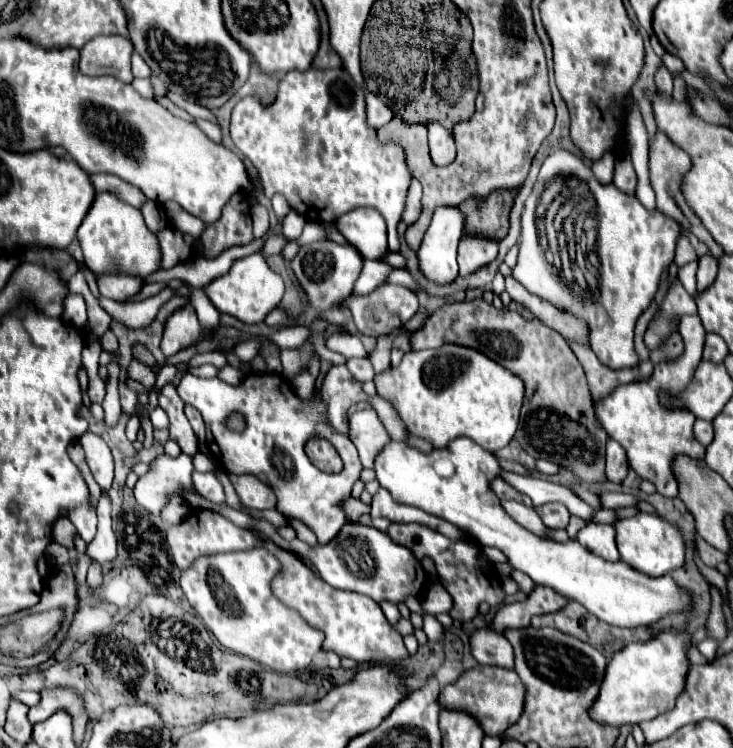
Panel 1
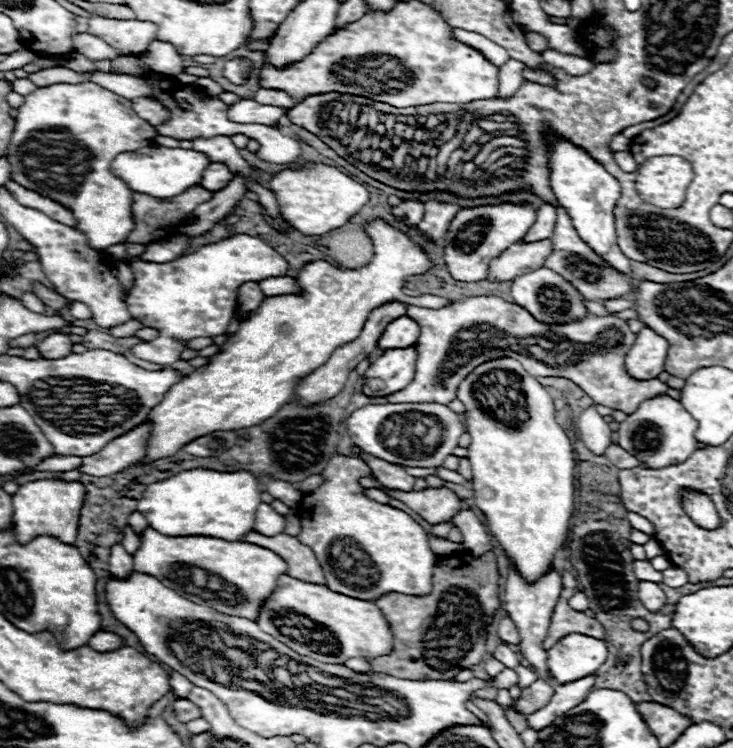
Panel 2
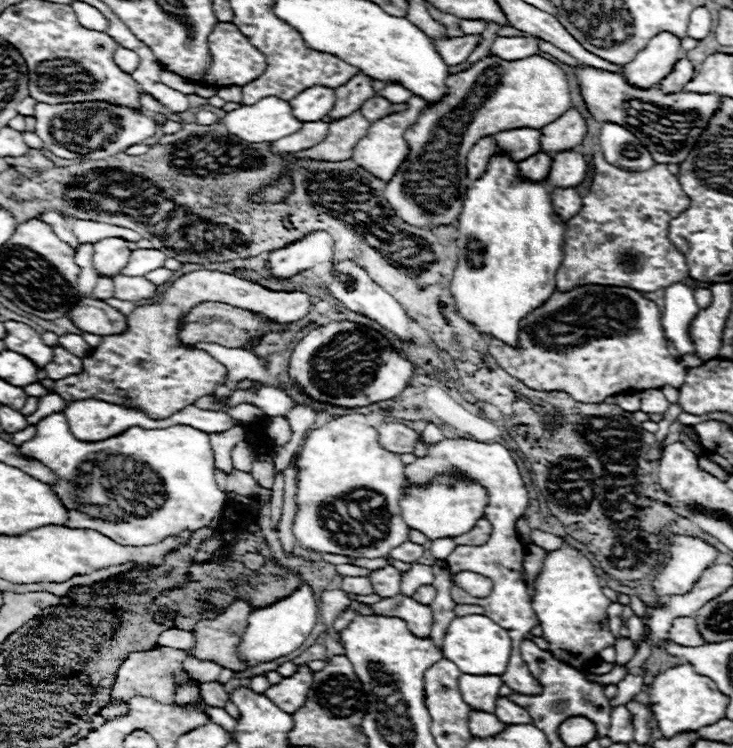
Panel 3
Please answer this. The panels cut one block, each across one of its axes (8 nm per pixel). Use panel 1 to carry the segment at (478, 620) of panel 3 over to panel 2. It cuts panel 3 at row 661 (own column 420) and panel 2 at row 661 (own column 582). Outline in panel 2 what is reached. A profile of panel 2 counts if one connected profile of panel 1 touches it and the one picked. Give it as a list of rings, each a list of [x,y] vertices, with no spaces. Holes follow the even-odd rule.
[[[568,634],[548,650],[548,670],[558,684],[594,674],[608,658],[604,640],[584,634]]]

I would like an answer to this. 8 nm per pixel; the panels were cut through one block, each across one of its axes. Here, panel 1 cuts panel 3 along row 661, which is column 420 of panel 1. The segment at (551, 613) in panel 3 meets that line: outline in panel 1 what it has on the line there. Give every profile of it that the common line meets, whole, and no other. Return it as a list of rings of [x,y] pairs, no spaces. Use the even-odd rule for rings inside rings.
[[[346,524],[338,532],[338,536],[324,546],[308,546],[300,538],[292,538],[288,546],[296,554],[310,558],[310,562],[320,572],[322,580],[328,582],[332,588],[366,594],[378,604],[400,604],[408,596],[418,596],[426,580],[426,572],[422,564],[416,560],[416,556],[412,556],[412,550],[392,542],[392,538],[386,532],[380,532],[372,526]]]

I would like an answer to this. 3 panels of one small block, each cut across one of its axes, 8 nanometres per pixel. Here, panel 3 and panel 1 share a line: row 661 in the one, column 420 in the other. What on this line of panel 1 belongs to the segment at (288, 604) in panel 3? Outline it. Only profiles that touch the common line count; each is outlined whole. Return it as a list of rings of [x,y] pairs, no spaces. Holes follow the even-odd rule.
[[[438,208],[418,248],[418,266],[426,280],[446,286],[458,276],[456,248],[462,238],[464,218],[458,208]]]

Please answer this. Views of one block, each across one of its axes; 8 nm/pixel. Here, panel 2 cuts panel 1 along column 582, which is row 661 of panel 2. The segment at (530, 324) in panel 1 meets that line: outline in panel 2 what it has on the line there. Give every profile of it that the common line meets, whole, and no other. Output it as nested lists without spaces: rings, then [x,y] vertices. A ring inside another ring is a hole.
[[[456,552],[448,558],[442,558],[434,566],[432,592],[424,596],[404,596],[398,592],[388,592],[376,600],[378,608],[384,612],[394,634],[394,652],[390,656],[368,658],[374,672],[384,672],[390,676],[410,678],[410,680],[452,680],[460,670],[472,668],[482,662],[486,652],[486,628],[492,622],[494,612],[500,608],[498,598],[498,568],[496,554],[486,552],[480,558],[470,556],[468,552]]]

